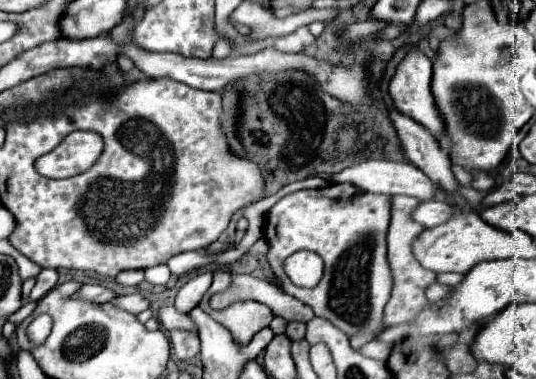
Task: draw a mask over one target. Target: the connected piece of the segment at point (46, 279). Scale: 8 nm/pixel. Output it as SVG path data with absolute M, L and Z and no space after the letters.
M42 269L42 273L36 277L36 285L30 293L30 301L38 301L44 297L50 289L54 289L58 283L58 271L56 269Z

